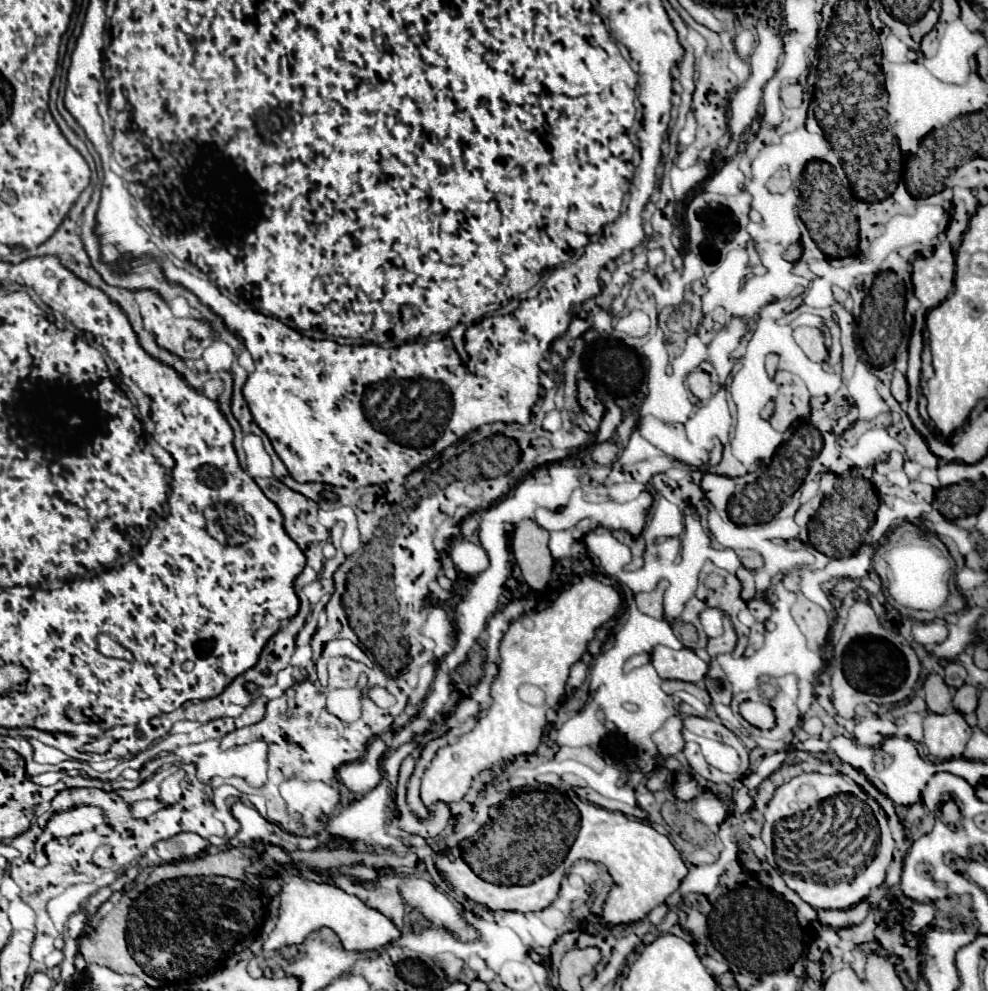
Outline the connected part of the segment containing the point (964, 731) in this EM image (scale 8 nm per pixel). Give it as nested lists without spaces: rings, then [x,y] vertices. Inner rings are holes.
[[[958,711],[924,717],[924,745],[936,759],[960,759],[972,729]]]

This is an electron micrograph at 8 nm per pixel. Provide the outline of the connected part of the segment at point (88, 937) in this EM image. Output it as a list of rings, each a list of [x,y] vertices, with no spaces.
[[[120,903],[98,923],[96,929],[82,935],[80,953],[88,963],[96,963],[102,967],[114,967],[116,973],[132,973],[142,975],[142,967],[132,959],[126,941],[126,921],[120,919]]]

